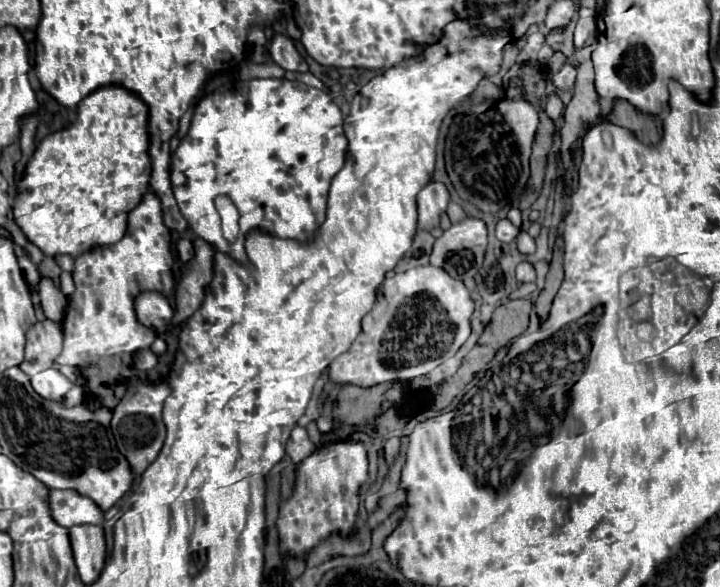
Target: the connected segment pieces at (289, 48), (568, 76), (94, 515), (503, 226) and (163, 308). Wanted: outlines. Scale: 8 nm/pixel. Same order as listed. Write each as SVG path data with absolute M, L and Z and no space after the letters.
M279 33L273 35L269 51L271 51L271 59L285 71L307 71L305 59L299 55L299 51L295 49L295 43L289 37Z
M565 63L563 69L561 69L557 75L553 75L553 83L555 83L557 89L573 91L573 83L575 83L575 69L573 69L569 63Z
M51 491L49 495L51 515L61 527L73 525L101 525L105 521L105 513L93 503L93 499L79 495L77 491Z
M501 219L501 221L497 223L497 227L495 227L497 239L499 239L499 241L505 241L505 243L513 241L513 239L517 237L517 233L519 233L519 229L517 229L509 219Z
M141 293L135 299L135 311L139 321L155 331L161 331L165 325L171 323L173 317L173 309L167 301L167 297L163 297L161 293Z

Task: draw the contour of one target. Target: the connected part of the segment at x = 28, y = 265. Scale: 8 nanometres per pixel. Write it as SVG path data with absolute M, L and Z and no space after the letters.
M14 243L15 254L17 255L19 266L24 273L26 281L35 286L39 283L41 275L37 270L37 267L31 262L30 258L25 255L23 249Z

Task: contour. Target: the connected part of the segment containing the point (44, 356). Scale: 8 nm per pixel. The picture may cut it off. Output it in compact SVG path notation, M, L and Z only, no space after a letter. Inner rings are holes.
M53 321L35 323L27 333L27 347L25 347L25 361L19 365L21 371L27 375L35 375L41 369L49 369L55 365L55 359L61 353L63 333L61 325Z

